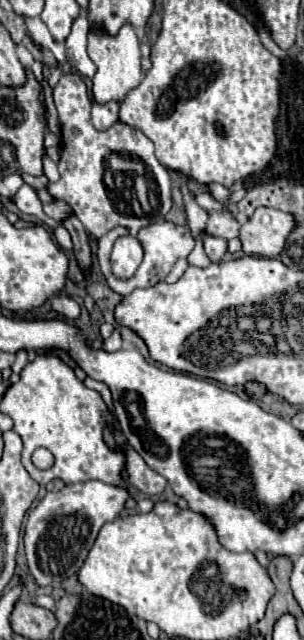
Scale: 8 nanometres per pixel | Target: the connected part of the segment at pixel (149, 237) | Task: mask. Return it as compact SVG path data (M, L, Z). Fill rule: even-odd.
M167 220L153 222L153 224L145 226L145 228L141 228L139 234L137 234L137 238L141 240L141 246L143 246L143 250L145 250L145 258L143 258L141 266L137 268L137 272L135 272L131 278L123 280L123 278L117 278L117 276L113 274L111 264L109 264L109 254L111 254L113 242L115 242L119 236L125 236L125 234L127 234L127 230L125 230L123 226L115 226L113 230L109 230L105 236L101 236L101 238L97 240L97 244L99 244L97 258L99 258L101 272L105 274L107 286L109 286L113 292L121 294L121 296L127 296L127 294L131 294L131 292L137 290L137 288L149 288L149 286L161 282L161 280L169 274L169 270L173 268L173 264L175 264L179 258L187 258L189 252L193 250L193 246L195 246L195 240L193 240L193 236L191 236L191 232L189 232L187 226L171 224L171 222L167 222Z

